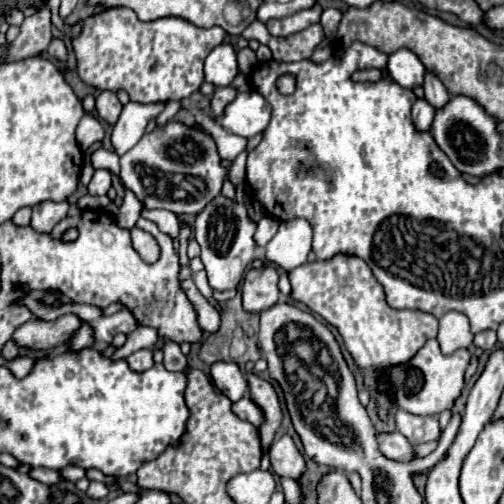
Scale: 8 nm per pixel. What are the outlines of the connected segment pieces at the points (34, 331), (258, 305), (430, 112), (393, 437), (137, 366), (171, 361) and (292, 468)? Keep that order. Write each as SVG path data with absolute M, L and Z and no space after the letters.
M65 314L53 322L41 320L41 318L31 318L23 326L19 326L13 332L13 342L19 348L27 350L51 350L55 346L61 346L65 340L73 336L73 332L81 326L81 318L73 314Z
M265 262L263 268L249 268L243 280L243 308L247 312L263 312L279 300L279 272Z
M417 98L413 104L413 122L417 130L431 130L433 116L435 116L435 108L427 104L425 98Z
M401 432L379 434L379 448L387 458L413 462L415 460L415 444L411 444Z
M137 350L127 358L127 364L133 372L145 372L153 366L153 352L151 350Z
M167 342L165 348L163 348L163 352L165 352L165 360L163 360L163 364L165 364L167 370L183 372L183 370L187 368L187 358L183 356L179 344L175 344L175 342Z
M281 436L271 446L271 468L281 478L299 480L307 472L307 464L291 436Z

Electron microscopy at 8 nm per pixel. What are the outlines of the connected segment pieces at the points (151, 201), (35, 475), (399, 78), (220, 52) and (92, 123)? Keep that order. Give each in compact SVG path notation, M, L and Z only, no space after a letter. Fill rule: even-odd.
M169 122L163 128L145 134L121 158L121 178L129 190L145 204L145 208L165 208L175 214L197 214L219 192L225 176L221 156L211 136L191 130L183 124ZM175 174L187 176L193 182L175 184Z
M31 468L29 476L33 480L43 482L43 484L57 484L57 482L61 482L61 474L57 470L49 470L49 468Z
M401 48L401 50L393 52L393 54L389 54L387 72L403 88L413 88L413 86L423 84L425 66L423 66L423 62L419 62L419 58L411 50Z
M227 42L213 48L205 58L205 82L211 82L215 86L229 86L237 72L237 52Z
M85 114L81 118L75 134L77 134L77 142L79 142L79 146L83 150L87 150L95 142L103 142L105 140L105 128L93 114Z

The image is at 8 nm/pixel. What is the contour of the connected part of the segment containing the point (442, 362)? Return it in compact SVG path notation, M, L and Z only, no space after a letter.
M429 340L413 360L409 360L407 364L395 366L391 368L383 380L381 380L381 390L391 392L395 396L395 408L407 410L411 414L421 414L421 416L429 416L429 414L441 414L445 410L451 410L457 402L457 398L463 392L465 386L465 370L469 364L469 350L457 350L449 356L445 356L439 350L437 340Z

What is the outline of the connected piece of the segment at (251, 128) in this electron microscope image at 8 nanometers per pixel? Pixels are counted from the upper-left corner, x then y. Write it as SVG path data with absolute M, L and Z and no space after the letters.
M239 92L237 98L227 106L221 126L229 132L245 138L253 138L257 132L265 130L271 118L271 106L267 100L255 92Z

